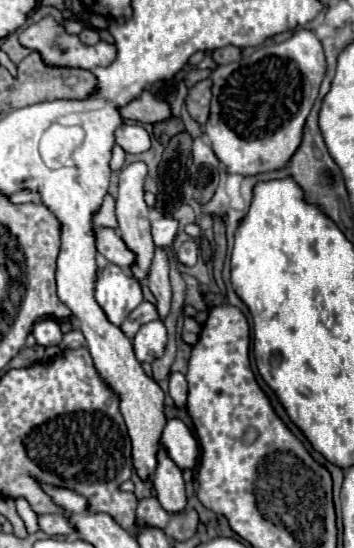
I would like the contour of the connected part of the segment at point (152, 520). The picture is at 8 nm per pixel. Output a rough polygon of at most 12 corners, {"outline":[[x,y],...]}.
{"outline":[[156,498],[138,502],[136,528],[166,528],[170,514]]}

